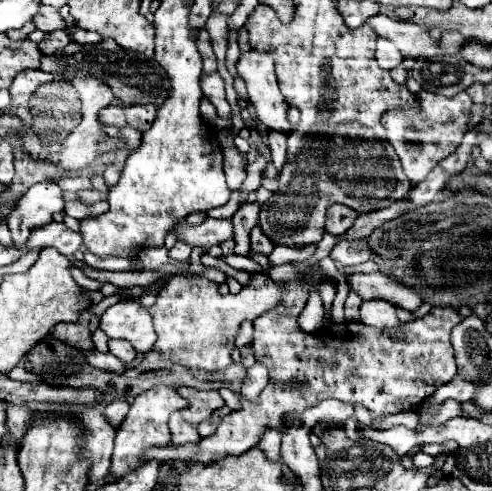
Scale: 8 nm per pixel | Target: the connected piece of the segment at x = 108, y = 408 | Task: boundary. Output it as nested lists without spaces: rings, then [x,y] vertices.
[[[115,399],[115,401],[111,401],[111,403],[107,403],[105,407],[101,407],[101,411],[103,411],[103,415],[111,421],[111,425],[113,427],[117,427],[123,419],[125,419],[125,415],[127,415],[127,411],[129,411],[129,401],[127,399]]]

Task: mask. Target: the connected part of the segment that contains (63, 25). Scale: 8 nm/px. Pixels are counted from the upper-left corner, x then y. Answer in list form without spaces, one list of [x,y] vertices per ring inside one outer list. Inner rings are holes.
[[[41,5],[41,13],[37,13],[33,23],[37,25],[37,29],[45,33],[51,33],[55,29],[67,29],[67,21],[59,15],[55,7],[49,7],[49,5]]]

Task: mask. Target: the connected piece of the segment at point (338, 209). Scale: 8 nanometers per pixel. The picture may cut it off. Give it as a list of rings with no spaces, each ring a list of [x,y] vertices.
[[[331,205],[329,207],[329,215],[327,215],[327,223],[325,223],[325,231],[333,233],[333,235],[343,235],[353,221],[357,219],[357,211],[345,207],[345,205]]]

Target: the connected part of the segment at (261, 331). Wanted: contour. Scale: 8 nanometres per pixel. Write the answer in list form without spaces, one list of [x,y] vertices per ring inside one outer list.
[[[283,289],[281,307],[277,307],[269,313],[263,313],[261,317],[257,317],[253,321],[255,335],[253,335],[251,347],[253,347],[255,359],[259,363],[263,363],[265,367],[269,367],[269,373],[271,373],[271,381],[261,391],[257,403],[249,403],[243,399],[241,407],[237,411],[233,411],[231,415],[227,415],[213,435],[201,439],[199,443],[169,445],[165,449],[151,449],[149,459],[161,459],[161,461],[169,461],[169,459],[191,461],[191,459],[195,459],[201,463],[209,463],[209,461],[217,461],[219,457],[241,455],[259,443],[259,439],[267,427],[281,429],[285,415],[301,417],[301,413],[307,407],[311,407],[317,401],[327,399],[327,397],[333,397],[333,399],[339,399],[339,401],[345,401],[351,405],[361,403],[373,413],[373,417],[409,411],[409,409],[417,407],[419,403],[423,403],[425,397],[433,395],[439,385],[445,385],[447,381],[451,381],[457,373],[453,347],[449,343],[451,329],[457,325],[457,321],[461,321],[461,317],[457,315],[455,309],[433,307],[425,317],[415,319],[411,323],[401,323],[395,329],[395,335],[405,335],[407,341],[403,343],[403,341],[395,341],[393,337],[389,337],[387,331],[381,331],[377,327],[369,327],[363,323],[341,323],[341,325],[333,323],[327,329],[323,329],[323,335],[303,333],[297,325],[297,317],[303,311],[305,303],[307,303],[307,297],[305,297],[305,293],[301,293],[301,289]]]

